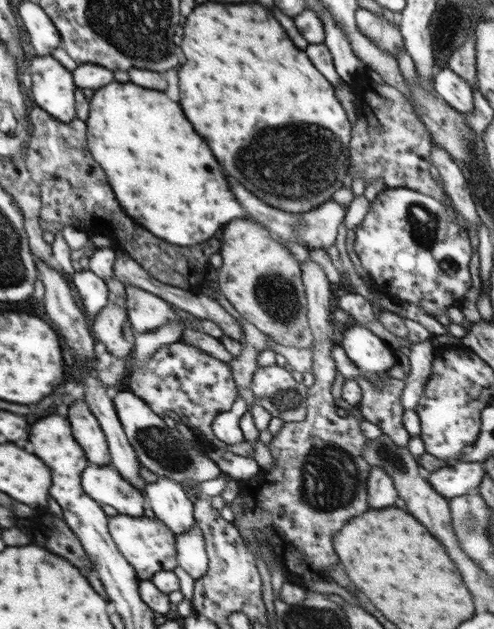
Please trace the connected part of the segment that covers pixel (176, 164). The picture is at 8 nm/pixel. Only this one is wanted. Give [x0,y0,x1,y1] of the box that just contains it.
[85,83,250,247]

